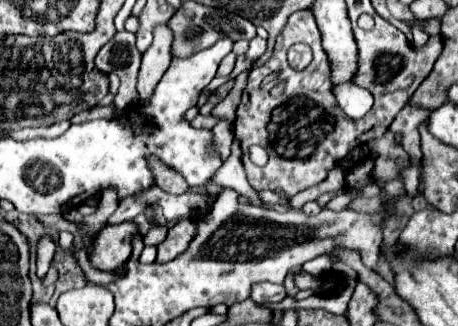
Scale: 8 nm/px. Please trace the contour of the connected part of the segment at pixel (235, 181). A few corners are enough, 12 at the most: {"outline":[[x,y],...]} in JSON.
{"outline":[[237,142],[231,156],[209,180],[235,188],[253,206],[265,208],[259,192],[245,178]]}

